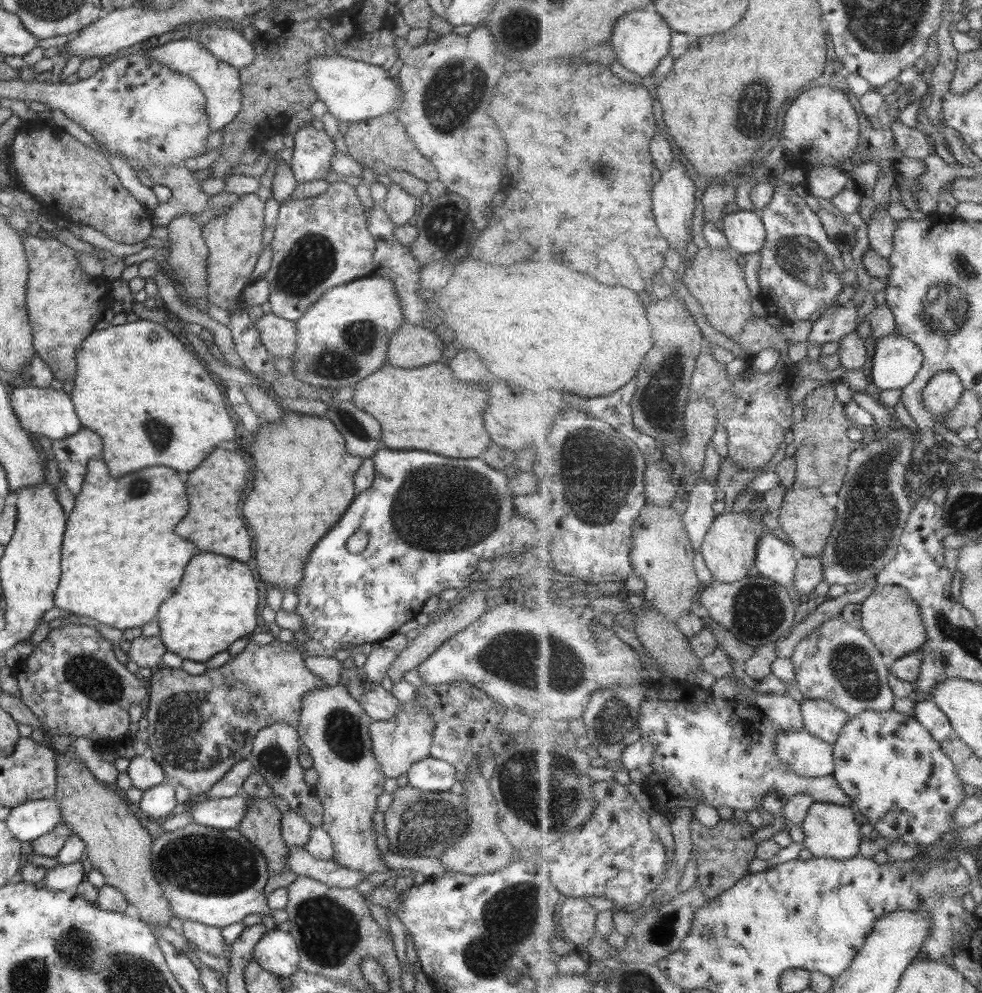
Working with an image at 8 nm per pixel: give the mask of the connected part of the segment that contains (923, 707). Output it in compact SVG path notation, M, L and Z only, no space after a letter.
M930 698L915 702L914 717L924 724L939 742L957 736L950 718Z

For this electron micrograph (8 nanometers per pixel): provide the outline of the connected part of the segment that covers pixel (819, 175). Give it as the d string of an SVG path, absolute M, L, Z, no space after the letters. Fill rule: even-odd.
M817 167L806 171L805 185L815 196L831 200L851 184L851 176L837 167Z

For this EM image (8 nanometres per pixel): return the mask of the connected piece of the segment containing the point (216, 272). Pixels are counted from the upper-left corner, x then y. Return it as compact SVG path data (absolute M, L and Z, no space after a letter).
M255 193L241 195L227 211L219 217L210 218L201 225L202 237L208 250L206 256L206 299L209 304L228 310L238 302L238 296L259 254L261 254L261 234L263 234L264 201Z

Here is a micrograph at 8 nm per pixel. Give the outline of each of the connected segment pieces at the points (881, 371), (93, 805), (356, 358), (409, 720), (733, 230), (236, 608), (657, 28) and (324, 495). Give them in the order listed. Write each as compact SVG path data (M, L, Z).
M899 331L876 342L870 381L881 390L905 389L924 366L924 353Z
M57 753L54 755L56 764L56 783L54 800L58 803L60 820L69 830L83 841L84 852L92 869L97 870L104 878L105 885L116 888L125 897L128 904L132 904L139 912L139 920L146 923L156 940L161 940L157 934L157 926L168 926L167 920L173 917L167 901L162 896L162 890L153 879L151 873L151 844L153 838L141 827L140 817L133 816L125 801L108 788L106 784L99 782L85 766L85 763L71 753Z
M367 276L351 282L335 285L326 290L297 318L295 326L295 352L291 354L291 374L311 386L334 388L354 386L359 380L373 374L385 364L388 338L404 323L398 298L390 280L384 277Z
M415 702L402 703L391 717L384 721L372 721L368 726L371 750L379 763L384 778L397 778L419 760L429 757L434 729L430 714Z
M741 209L728 213L720 227L736 254L755 254L765 246L768 233L758 212Z
M195 554L185 566L181 584L173 596L163 600L157 610L158 636L167 651L182 660L206 662L241 636L253 632L257 624L257 588L251 570L225 556Z
M653 8L637 9L637 12L629 12L629 16L623 16L623 20L617 22L617 32L613 33L608 45L618 55L620 64L642 78L650 78L651 72L659 66L659 62L670 54L672 47L672 34L674 33L667 22L657 12L647 12Z
M296 411L283 412L276 421L260 422L252 438L253 488L243 502L241 514L247 518L245 522L253 532L251 538L255 542L255 566L261 580L275 584L280 592L284 588L287 588L287 592L294 592L313 544L339 520L356 495L353 477L362 459L346 452L345 441L325 416L317 418Z

